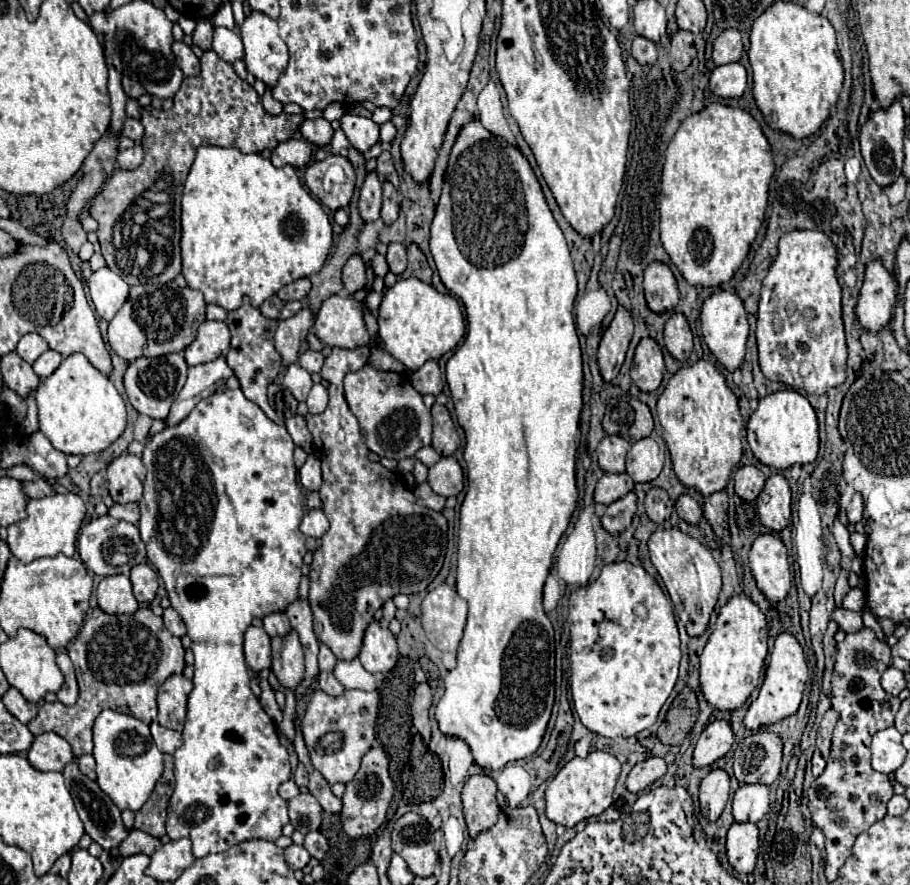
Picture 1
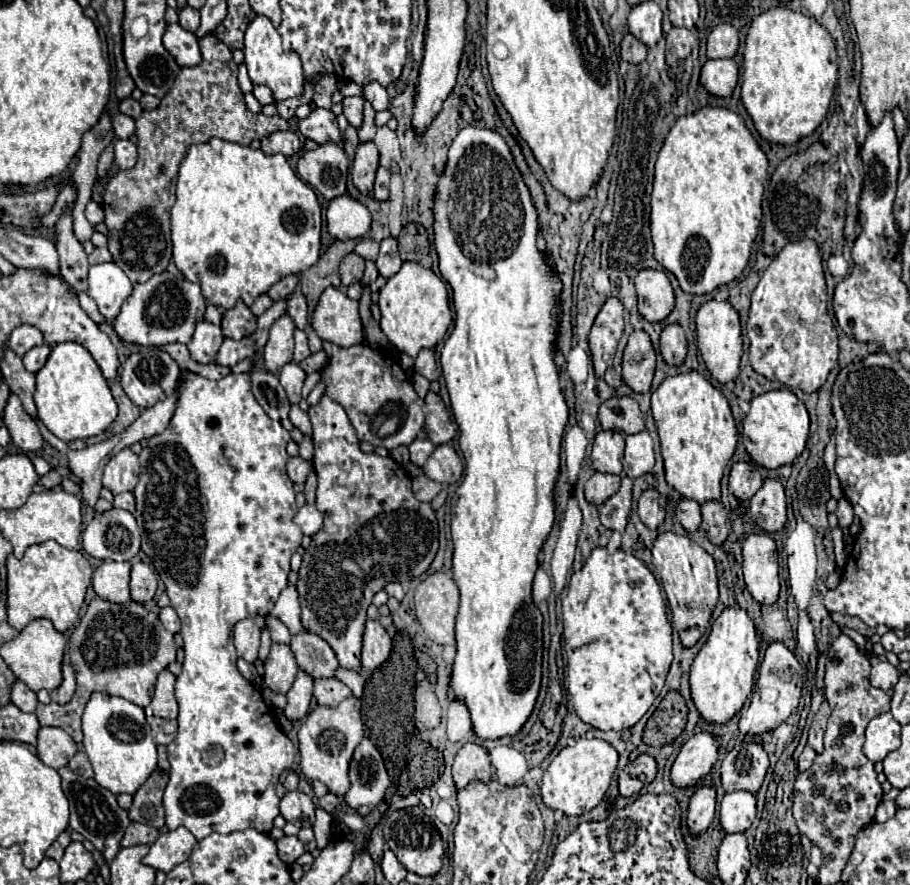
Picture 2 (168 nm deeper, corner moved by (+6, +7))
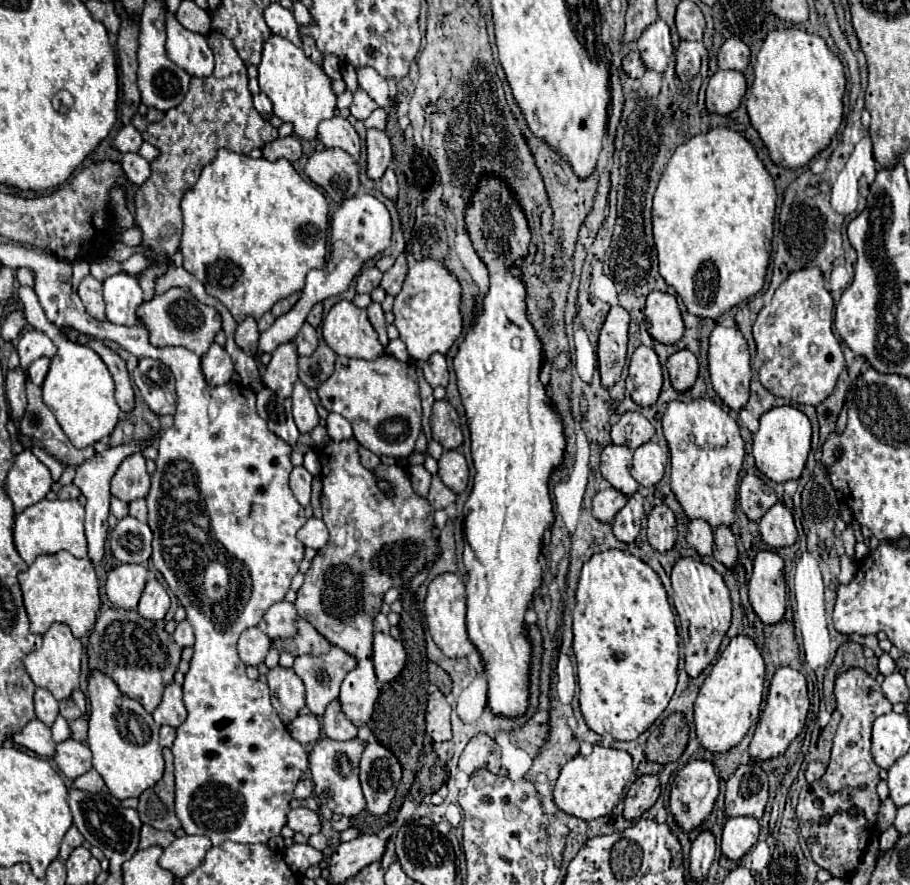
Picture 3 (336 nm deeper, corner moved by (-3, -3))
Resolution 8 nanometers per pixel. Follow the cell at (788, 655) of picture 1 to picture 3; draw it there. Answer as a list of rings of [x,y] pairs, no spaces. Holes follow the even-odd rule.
[[[790,666],[778,668],[770,682],[766,706],[760,714],[760,722],[758,722],[752,742],[750,742],[750,756],[754,760],[768,760],[778,754],[784,754],[786,748],[790,746],[790,742],[800,734],[800,730],[806,722],[808,706],[810,706],[810,700],[808,700],[808,686],[806,686],[804,674]]]

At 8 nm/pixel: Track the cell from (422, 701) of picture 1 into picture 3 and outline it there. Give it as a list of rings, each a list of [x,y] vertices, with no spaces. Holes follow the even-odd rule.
[[[440,690],[430,694],[428,706],[426,706],[426,734],[434,742],[444,742],[444,740],[452,738],[450,712],[452,712],[452,708]]]

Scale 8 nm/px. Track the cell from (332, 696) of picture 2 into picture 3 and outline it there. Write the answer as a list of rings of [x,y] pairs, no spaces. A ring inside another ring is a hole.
[[[332,700],[326,706],[324,718],[322,718],[322,726],[324,726],[326,736],[328,738],[334,738],[334,740],[350,740],[358,732],[356,726],[344,716],[340,700]]]

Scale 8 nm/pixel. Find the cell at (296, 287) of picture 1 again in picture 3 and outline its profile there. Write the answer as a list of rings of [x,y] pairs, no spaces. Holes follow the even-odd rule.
[[[296,292],[296,294],[292,294],[292,296],[288,296],[288,298],[280,300],[280,302],[276,302],[276,304],[272,306],[272,314],[274,314],[274,316],[280,316],[280,314],[288,312],[288,310],[296,304],[296,300],[298,300],[298,298],[300,298],[300,294]]]

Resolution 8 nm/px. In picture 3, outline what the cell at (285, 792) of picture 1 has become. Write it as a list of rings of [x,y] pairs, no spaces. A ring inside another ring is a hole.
[[[302,778],[302,780],[296,784],[296,788],[294,788],[294,798],[296,798],[296,800],[310,798],[312,792],[314,792],[314,784],[312,784],[312,780],[310,780],[310,778]]]

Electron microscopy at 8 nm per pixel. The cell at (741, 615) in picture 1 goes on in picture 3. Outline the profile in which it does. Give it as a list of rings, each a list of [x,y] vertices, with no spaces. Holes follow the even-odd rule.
[[[738,634],[724,648],[714,668],[706,676],[696,704],[694,724],[700,744],[710,752],[726,752],[736,746],[760,716],[760,704],[764,694],[764,658],[750,636]]]

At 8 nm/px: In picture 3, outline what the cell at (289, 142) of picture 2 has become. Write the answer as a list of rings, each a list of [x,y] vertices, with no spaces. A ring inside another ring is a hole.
[[[286,136],[286,138],[278,138],[278,140],[270,142],[270,144],[266,144],[262,148],[262,152],[264,152],[264,158],[270,160],[270,162],[274,162],[278,158],[286,158],[290,162],[296,162],[302,156],[302,146],[300,146],[298,138]]]

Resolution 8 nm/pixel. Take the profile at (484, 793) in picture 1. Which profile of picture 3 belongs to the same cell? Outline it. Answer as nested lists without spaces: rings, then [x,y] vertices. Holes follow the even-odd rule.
[[[476,734],[460,756],[460,770],[468,776],[472,776],[480,768],[486,768],[492,774],[500,770],[500,748],[486,734]]]

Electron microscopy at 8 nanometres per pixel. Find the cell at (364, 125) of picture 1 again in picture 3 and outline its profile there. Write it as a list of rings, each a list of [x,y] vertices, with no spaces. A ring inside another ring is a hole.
[[[358,88],[358,90],[354,92],[354,102],[352,102],[352,106],[350,106],[352,116],[354,116],[356,120],[366,120],[366,118],[372,114],[372,110],[376,110],[376,102],[370,100],[368,94]]]

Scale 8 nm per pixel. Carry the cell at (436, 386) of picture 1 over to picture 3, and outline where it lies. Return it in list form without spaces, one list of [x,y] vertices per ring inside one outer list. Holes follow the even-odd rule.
[[[432,354],[422,370],[424,370],[426,382],[432,388],[448,386],[448,366],[446,366],[446,358],[442,354]]]

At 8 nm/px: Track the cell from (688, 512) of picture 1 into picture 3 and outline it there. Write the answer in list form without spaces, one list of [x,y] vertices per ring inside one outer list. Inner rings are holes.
[[[702,518],[690,520],[686,540],[692,548],[696,548],[698,554],[702,554],[702,556],[712,554],[712,528],[706,520],[702,520]]]

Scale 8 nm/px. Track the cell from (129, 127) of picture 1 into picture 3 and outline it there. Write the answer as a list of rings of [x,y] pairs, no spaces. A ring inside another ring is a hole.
[[[128,124],[128,126],[124,126],[124,128],[120,130],[120,134],[116,136],[114,144],[116,144],[116,148],[118,148],[122,154],[124,154],[124,152],[138,152],[140,146],[142,146],[142,136],[140,136],[140,132],[138,132],[132,124]]]

